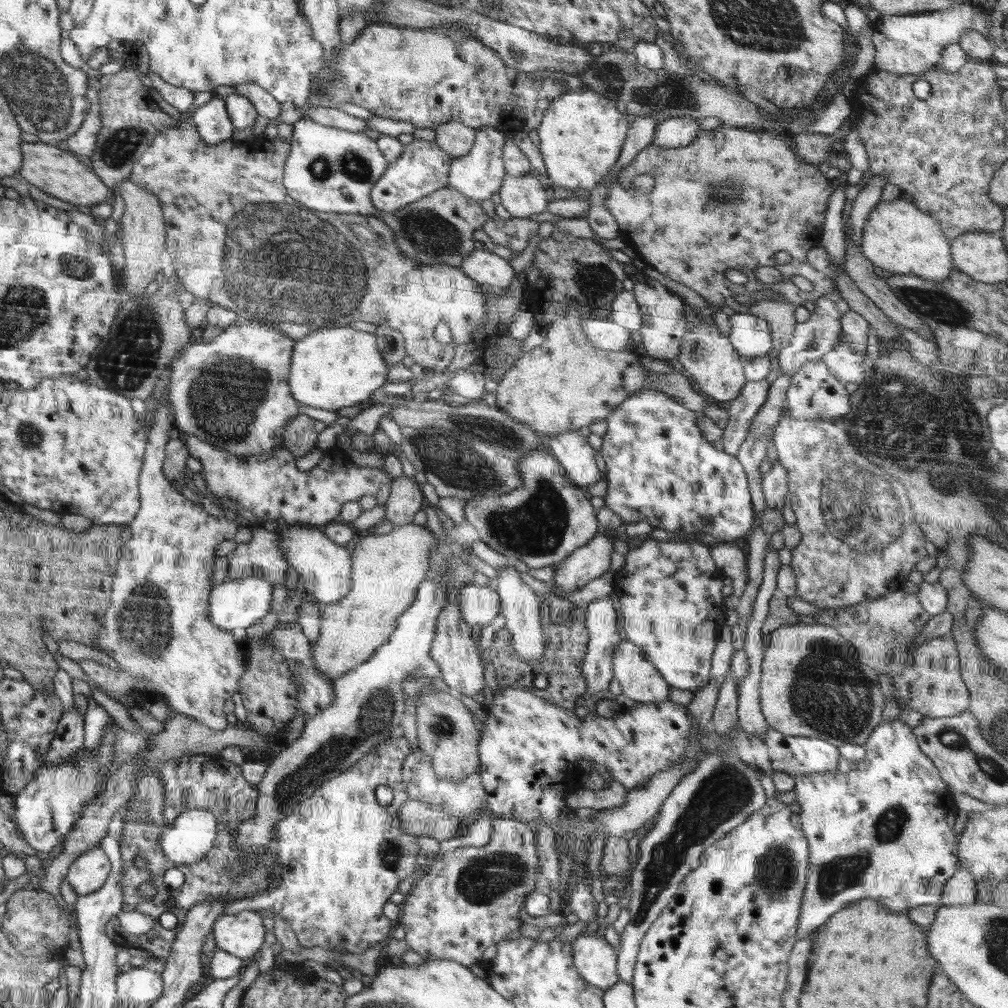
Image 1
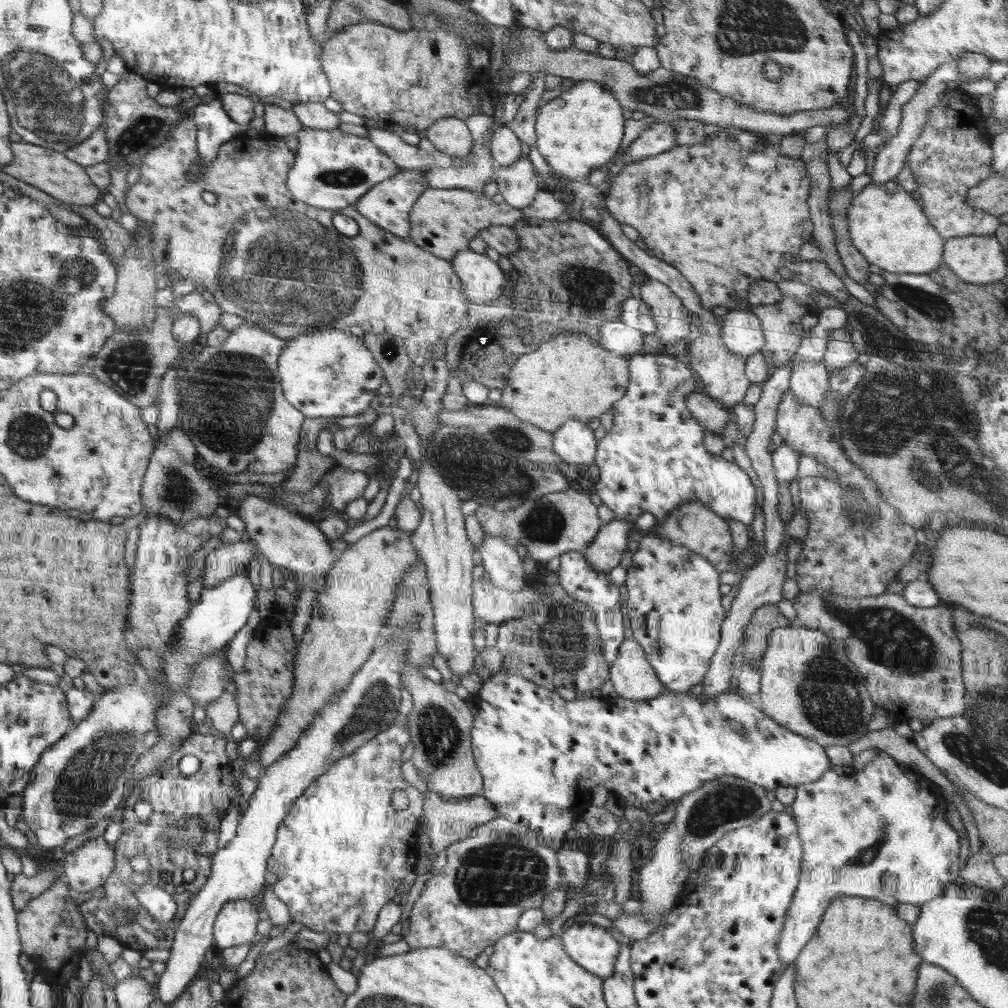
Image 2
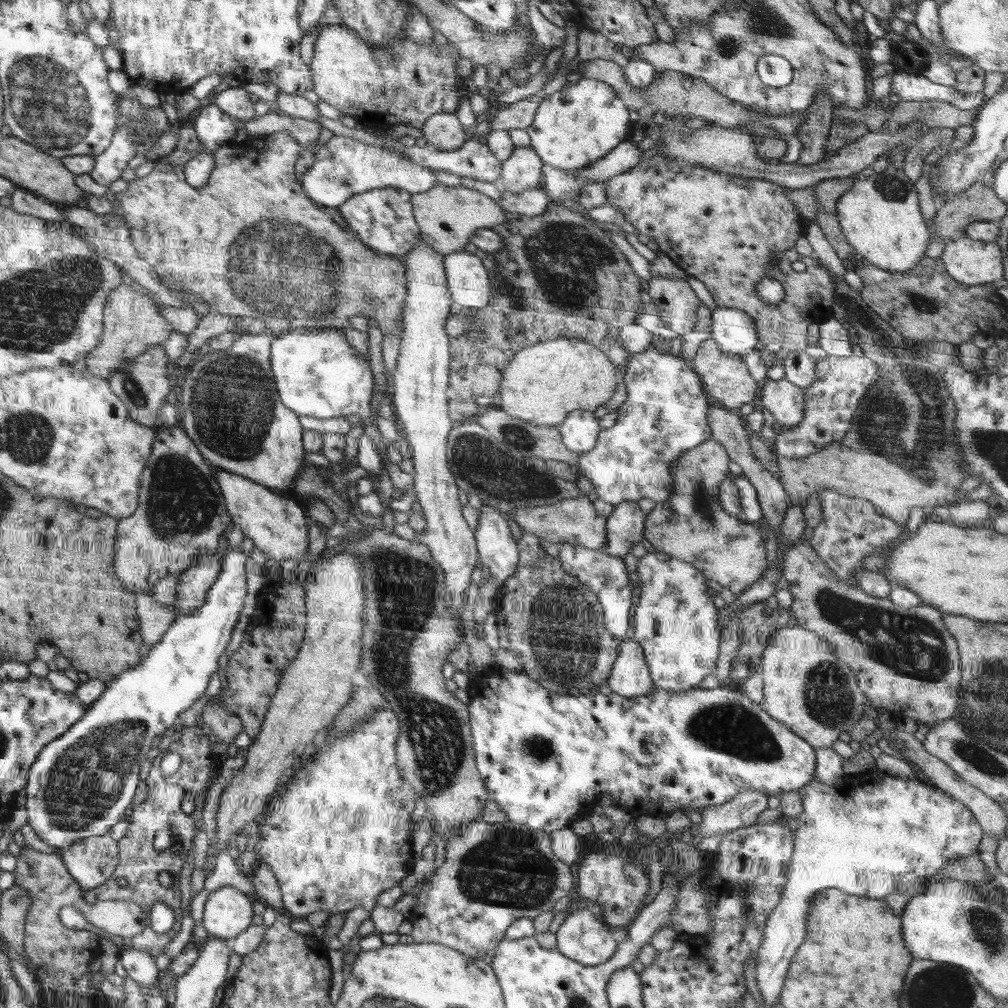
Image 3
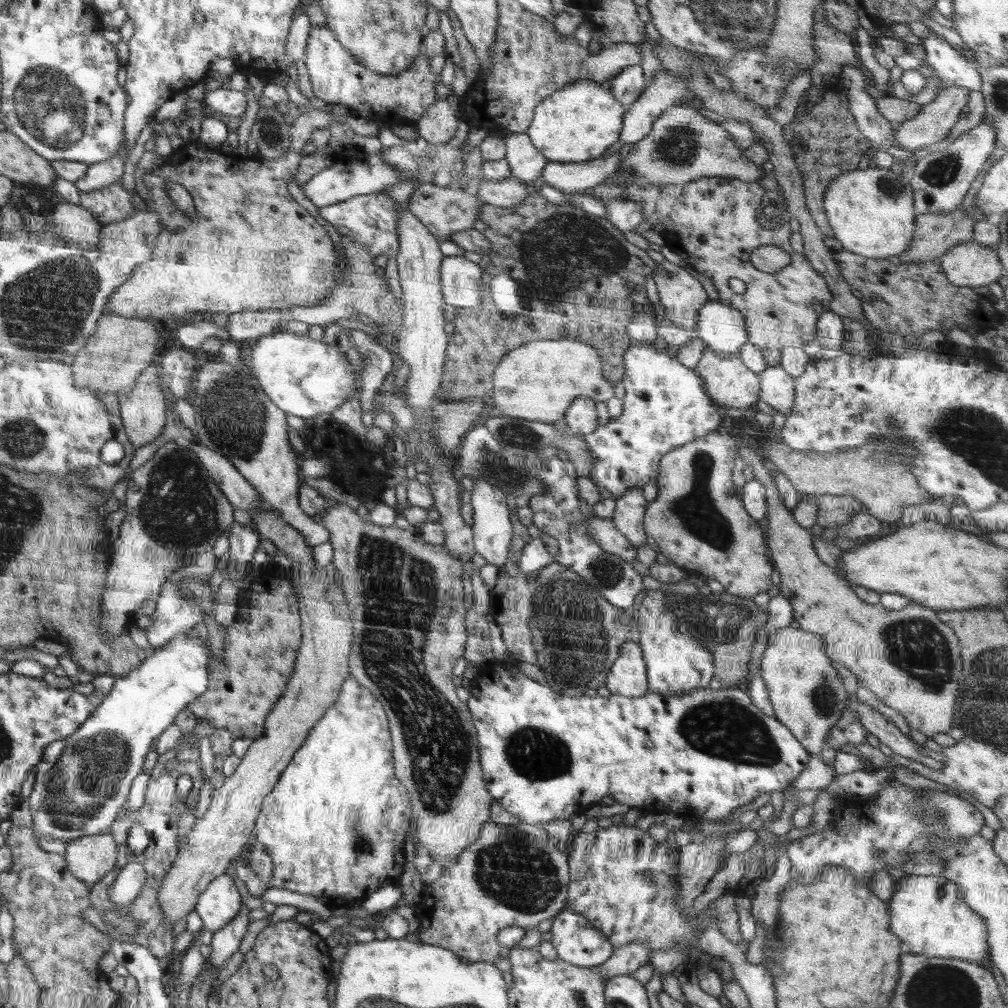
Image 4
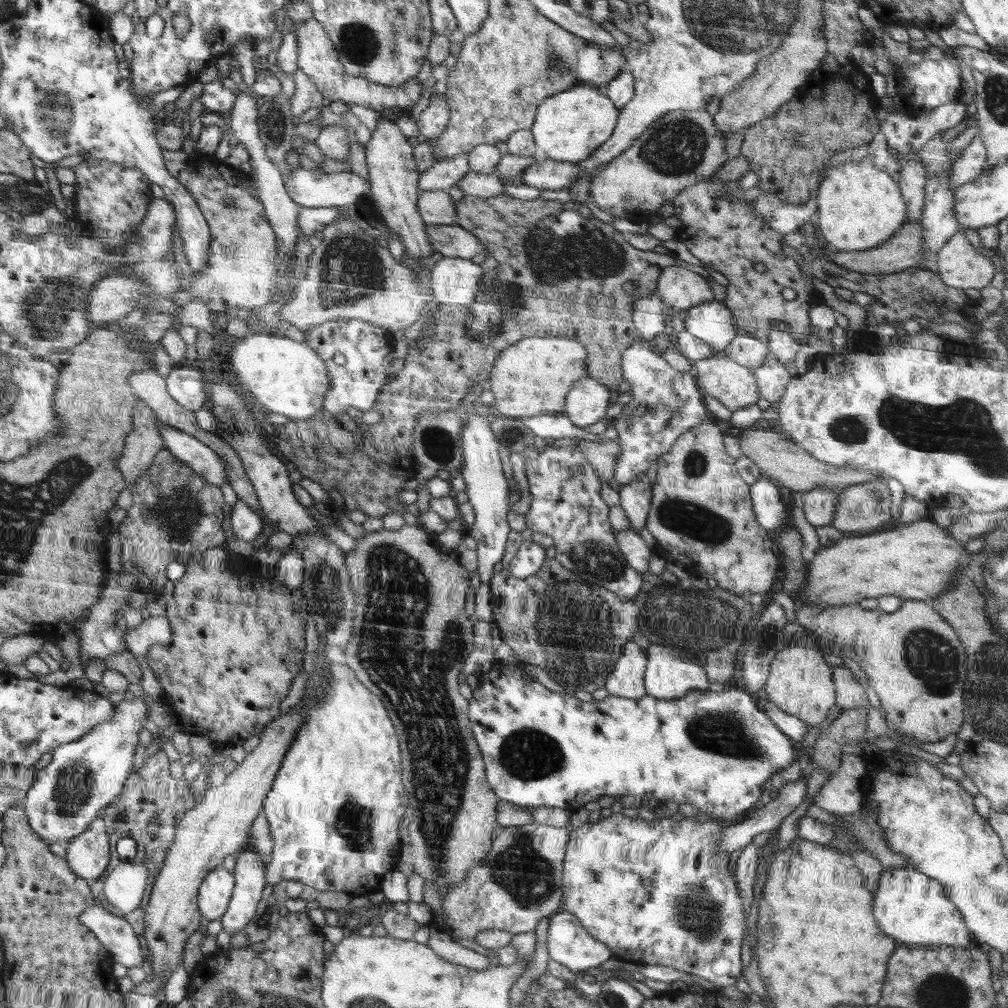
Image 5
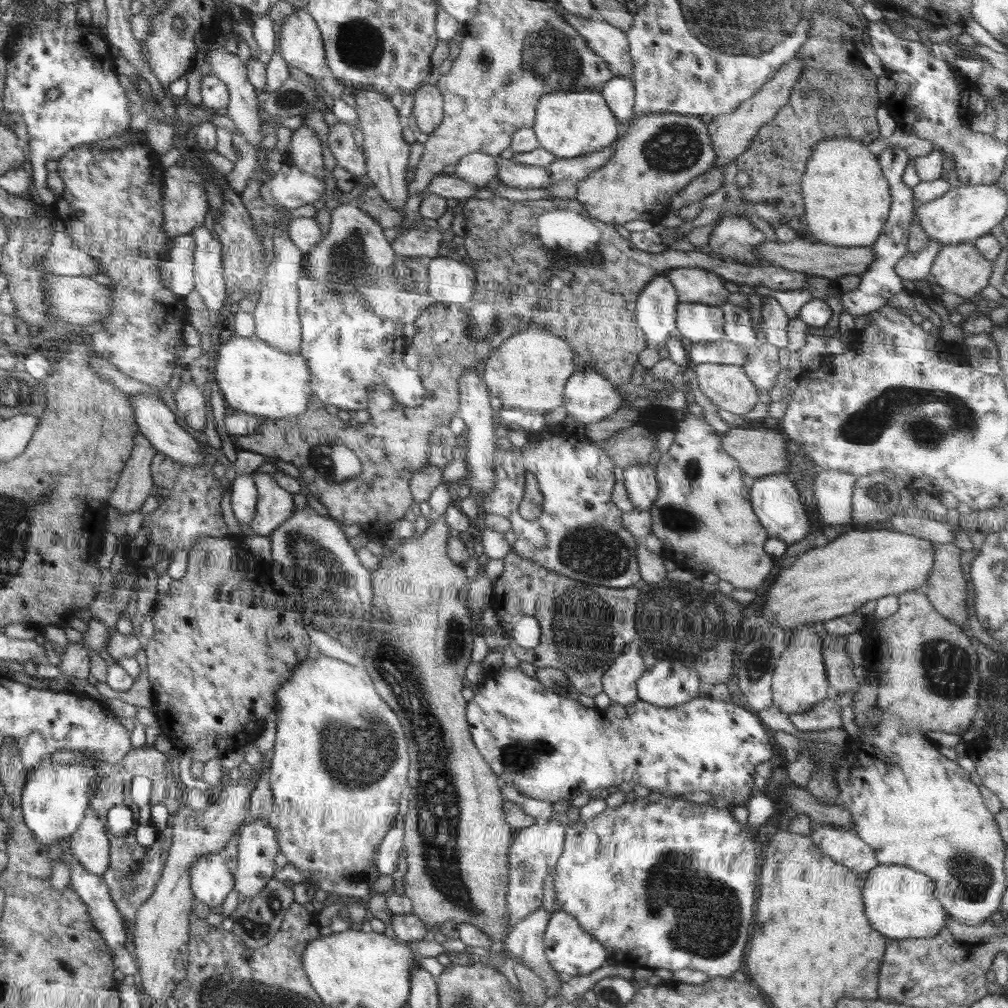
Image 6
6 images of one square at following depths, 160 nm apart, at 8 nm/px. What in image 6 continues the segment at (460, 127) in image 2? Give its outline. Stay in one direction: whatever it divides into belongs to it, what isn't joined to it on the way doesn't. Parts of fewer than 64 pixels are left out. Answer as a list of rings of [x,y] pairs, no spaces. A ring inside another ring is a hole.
[[[427,81],[415,92],[411,115],[414,116],[418,128],[428,135],[442,122],[443,119],[443,96],[437,85],[430,85]]]

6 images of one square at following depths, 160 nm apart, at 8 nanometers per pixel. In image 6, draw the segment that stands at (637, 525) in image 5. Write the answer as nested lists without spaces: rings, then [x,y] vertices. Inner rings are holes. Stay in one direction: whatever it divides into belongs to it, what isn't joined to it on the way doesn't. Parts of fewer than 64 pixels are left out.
[[[638,463],[626,467],[623,474],[625,478],[623,485],[634,503],[635,510],[648,511],[659,491],[655,468]]]

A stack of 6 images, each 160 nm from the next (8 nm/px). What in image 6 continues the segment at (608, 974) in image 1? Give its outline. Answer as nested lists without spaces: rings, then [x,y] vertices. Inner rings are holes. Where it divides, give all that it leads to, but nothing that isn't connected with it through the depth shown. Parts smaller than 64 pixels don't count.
[[[562,909],[551,914],[543,943],[545,944],[545,957],[549,960],[550,966],[566,977],[590,974],[598,970],[610,957],[602,943],[588,934],[570,913]]]

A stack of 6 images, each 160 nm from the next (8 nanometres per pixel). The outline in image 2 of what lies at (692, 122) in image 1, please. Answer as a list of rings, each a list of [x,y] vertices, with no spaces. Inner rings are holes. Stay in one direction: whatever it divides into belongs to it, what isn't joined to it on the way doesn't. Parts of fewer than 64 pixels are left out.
[[[656,122],[644,130],[623,153],[620,151],[621,159],[626,165],[638,162],[670,150],[674,143],[676,143],[674,129],[670,123]]]

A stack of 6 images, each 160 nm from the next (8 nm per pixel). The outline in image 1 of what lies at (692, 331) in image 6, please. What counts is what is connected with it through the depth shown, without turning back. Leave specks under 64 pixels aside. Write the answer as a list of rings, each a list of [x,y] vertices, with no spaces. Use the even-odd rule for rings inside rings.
[[[744,313],[730,316],[729,344],[744,360],[764,357],[772,348],[771,330],[766,320]]]

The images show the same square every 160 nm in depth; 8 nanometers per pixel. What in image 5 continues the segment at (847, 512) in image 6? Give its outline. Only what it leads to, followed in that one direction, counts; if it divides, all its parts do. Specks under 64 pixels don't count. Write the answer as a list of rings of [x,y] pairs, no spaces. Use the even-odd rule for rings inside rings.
[[[822,487],[802,493],[803,511],[806,520],[813,527],[824,527],[832,523],[837,512],[839,493]]]

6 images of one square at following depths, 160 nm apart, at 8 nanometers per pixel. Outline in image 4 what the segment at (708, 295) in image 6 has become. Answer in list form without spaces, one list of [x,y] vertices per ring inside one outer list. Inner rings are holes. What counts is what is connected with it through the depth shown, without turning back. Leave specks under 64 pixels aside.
[[[664,260],[654,270],[658,296],[666,309],[665,319],[675,326],[694,331],[702,306],[710,300],[703,286],[683,267]]]

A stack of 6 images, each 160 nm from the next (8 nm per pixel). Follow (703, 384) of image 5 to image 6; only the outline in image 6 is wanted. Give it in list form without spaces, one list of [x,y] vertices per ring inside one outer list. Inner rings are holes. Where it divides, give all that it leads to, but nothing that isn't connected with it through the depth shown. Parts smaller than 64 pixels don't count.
[[[737,364],[691,365],[698,376],[698,387],[719,411],[746,414],[758,404],[760,391]]]

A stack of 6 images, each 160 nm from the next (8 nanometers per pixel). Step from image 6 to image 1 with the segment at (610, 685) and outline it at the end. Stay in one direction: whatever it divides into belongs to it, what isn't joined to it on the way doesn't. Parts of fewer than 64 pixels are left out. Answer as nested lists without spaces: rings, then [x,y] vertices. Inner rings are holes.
[[[622,639],[614,651],[613,674],[621,686],[621,693],[632,700],[647,703],[669,698],[672,687],[645,658],[643,649],[628,639]]]

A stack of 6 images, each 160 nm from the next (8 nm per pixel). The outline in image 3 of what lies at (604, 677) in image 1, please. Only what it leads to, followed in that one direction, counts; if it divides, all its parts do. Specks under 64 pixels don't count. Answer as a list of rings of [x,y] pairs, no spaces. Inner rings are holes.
[[[560,543],[558,558],[562,568],[572,577],[583,582],[596,593],[598,602],[603,608],[604,624],[608,632],[622,640],[630,626],[630,608],[635,585],[630,583],[623,557],[610,556],[602,549],[592,550],[586,547],[577,548],[570,543]]]

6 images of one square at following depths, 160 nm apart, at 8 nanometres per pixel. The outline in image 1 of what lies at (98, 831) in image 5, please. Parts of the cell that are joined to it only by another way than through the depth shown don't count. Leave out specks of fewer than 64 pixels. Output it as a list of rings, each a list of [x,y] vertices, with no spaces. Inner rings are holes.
[[[97,846],[78,856],[69,867],[65,879],[78,897],[94,893],[101,888],[110,874],[110,862],[102,848]]]

